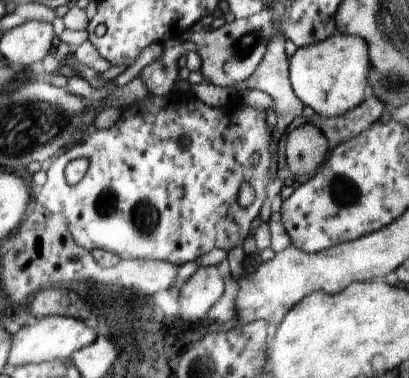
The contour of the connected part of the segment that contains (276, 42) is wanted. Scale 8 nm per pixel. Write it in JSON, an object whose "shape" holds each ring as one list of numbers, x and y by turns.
{"shape":[[276,34,265,53,264,61,245,81,243,88,259,89,275,101,276,148,278,141,295,117,303,113,304,103,295,95,289,77,289,60,285,51,285,38]]}

